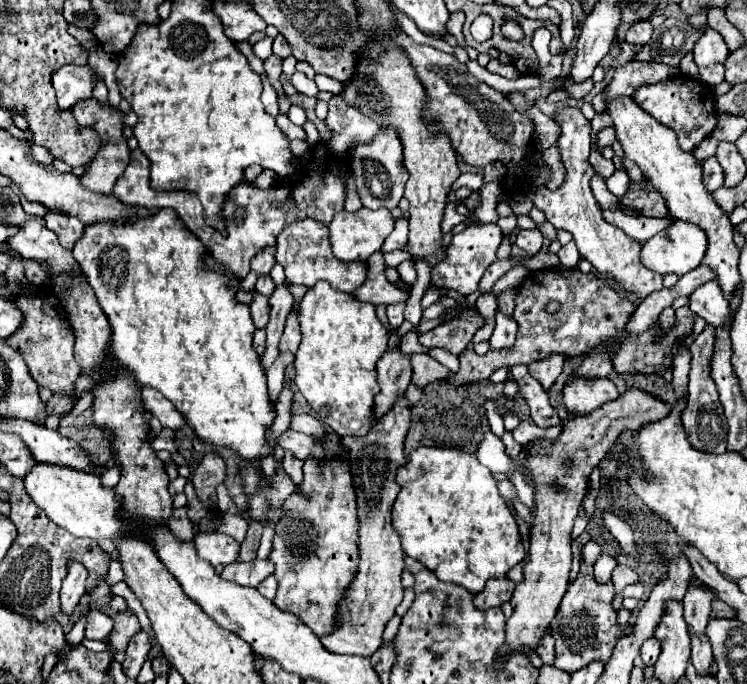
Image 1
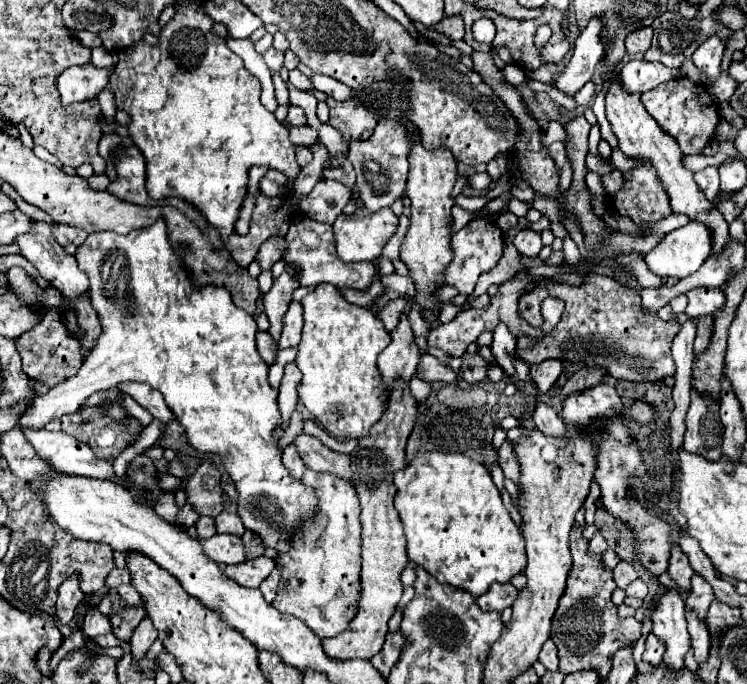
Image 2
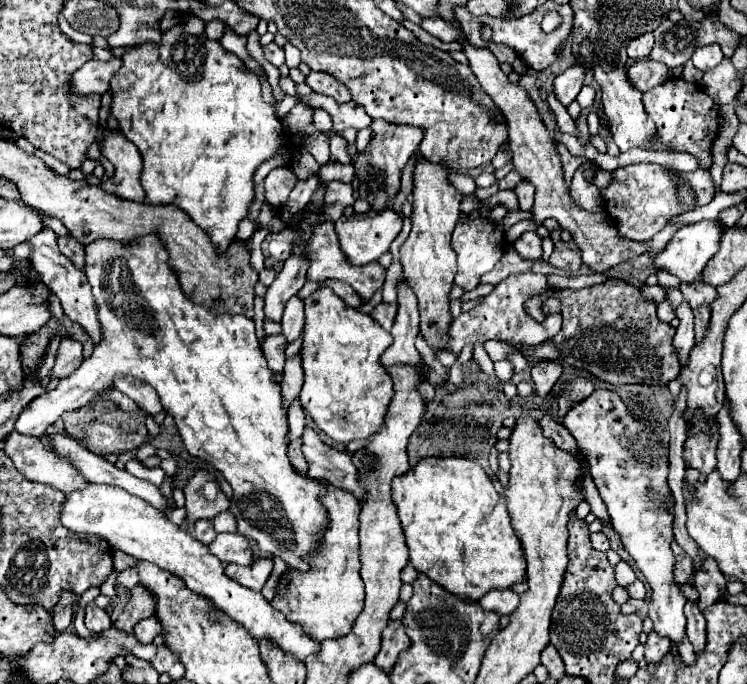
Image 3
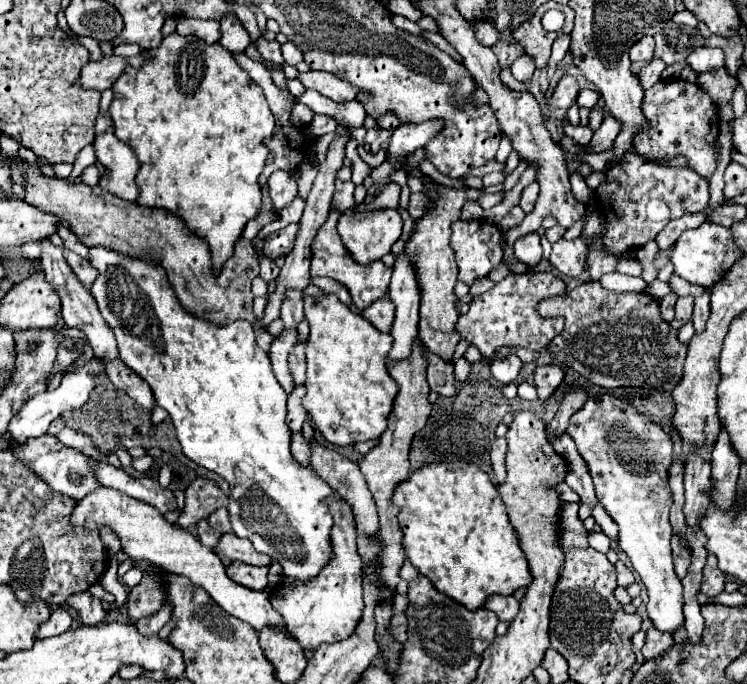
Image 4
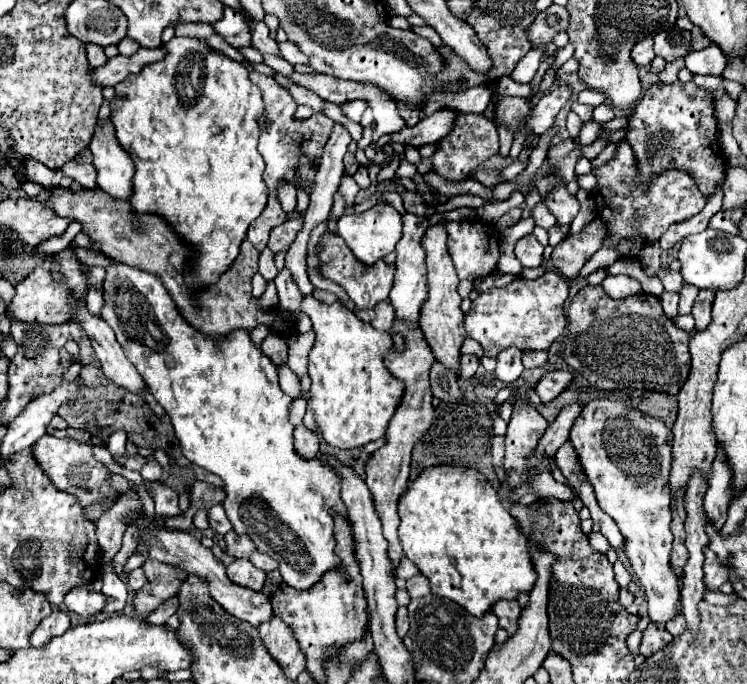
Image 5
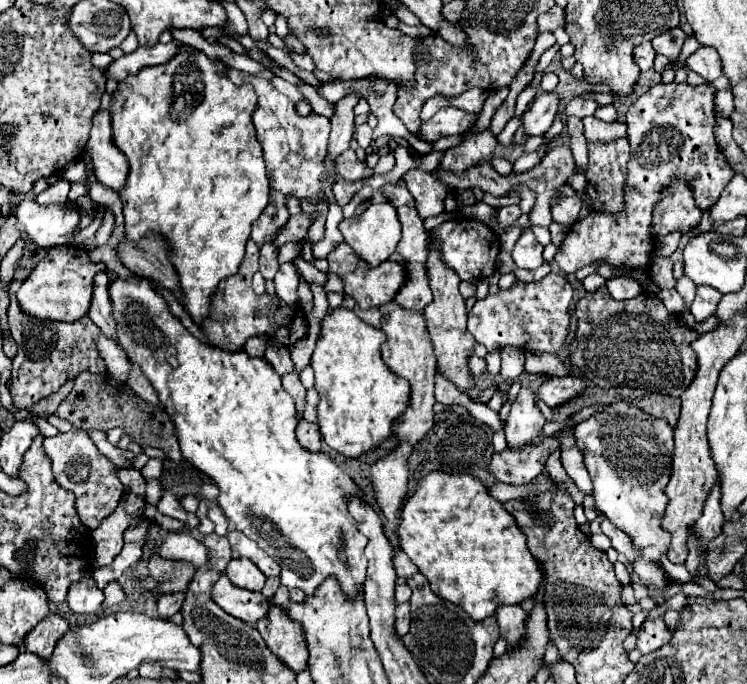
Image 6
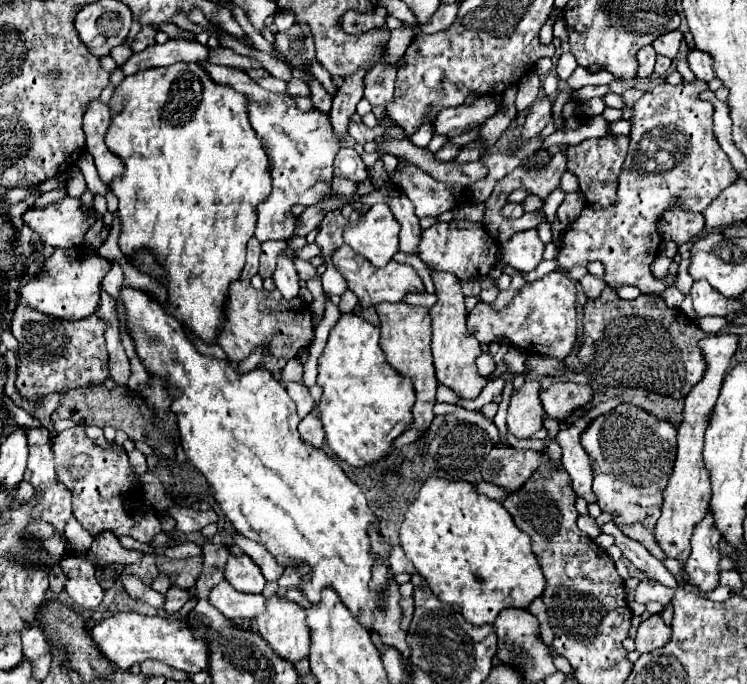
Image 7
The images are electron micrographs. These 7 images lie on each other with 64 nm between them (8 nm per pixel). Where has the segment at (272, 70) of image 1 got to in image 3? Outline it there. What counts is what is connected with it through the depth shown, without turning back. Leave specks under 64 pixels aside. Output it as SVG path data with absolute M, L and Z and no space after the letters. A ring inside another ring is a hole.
M268 44L268 46L264 48L264 58L266 58L270 64L274 64L276 68L280 68L280 66L284 64L284 50L278 48L276 44Z

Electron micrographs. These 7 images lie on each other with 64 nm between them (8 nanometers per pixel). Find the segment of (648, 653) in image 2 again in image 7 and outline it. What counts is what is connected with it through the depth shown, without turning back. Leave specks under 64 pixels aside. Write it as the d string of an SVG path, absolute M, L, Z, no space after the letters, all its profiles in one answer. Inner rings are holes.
M650 616L638 628L636 650L640 654L644 654L644 652L652 652L656 648L662 648L664 644L668 644L670 636L672 636L670 626L666 626L660 616Z

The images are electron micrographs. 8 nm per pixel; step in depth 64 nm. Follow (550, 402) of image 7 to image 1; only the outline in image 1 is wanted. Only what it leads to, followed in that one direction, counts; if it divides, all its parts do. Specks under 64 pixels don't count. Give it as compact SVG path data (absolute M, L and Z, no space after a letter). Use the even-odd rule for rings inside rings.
M556 354L556 356L546 356L544 360L536 360L528 364L528 370L548 390L554 384L554 380L560 376L562 364L564 364L564 356Z

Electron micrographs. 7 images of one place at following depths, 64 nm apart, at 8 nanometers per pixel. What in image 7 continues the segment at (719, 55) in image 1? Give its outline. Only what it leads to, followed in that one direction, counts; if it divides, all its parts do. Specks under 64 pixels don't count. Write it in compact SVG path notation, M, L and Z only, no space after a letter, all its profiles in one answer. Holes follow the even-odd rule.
M698 48L690 50L688 52L688 64L690 64L690 70L694 72L694 76L698 80L710 82L716 78L716 74L712 72L712 58L708 56L708 52L700 52Z

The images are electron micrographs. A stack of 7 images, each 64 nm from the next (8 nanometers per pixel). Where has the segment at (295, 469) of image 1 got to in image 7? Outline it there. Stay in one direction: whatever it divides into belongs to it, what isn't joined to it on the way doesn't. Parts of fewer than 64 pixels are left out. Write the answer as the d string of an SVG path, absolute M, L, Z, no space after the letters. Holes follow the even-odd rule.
M308 414L300 424L298 424L298 432L302 436L302 440L314 448L320 448L322 442L324 442L324 430L322 430L322 422Z

